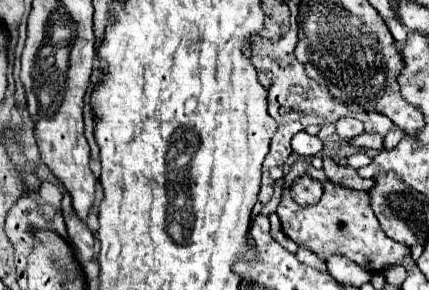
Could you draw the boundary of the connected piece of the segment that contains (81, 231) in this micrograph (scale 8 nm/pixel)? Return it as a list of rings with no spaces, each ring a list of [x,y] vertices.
[[[65,192],[63,194],[63,218],[67,224],[67,234],[73,240],[73,244],[79,248],[83,260],[93,260],[95,258],[95,236],[87,228],[85,222],[81,222],[71,206],[71,196]]]

